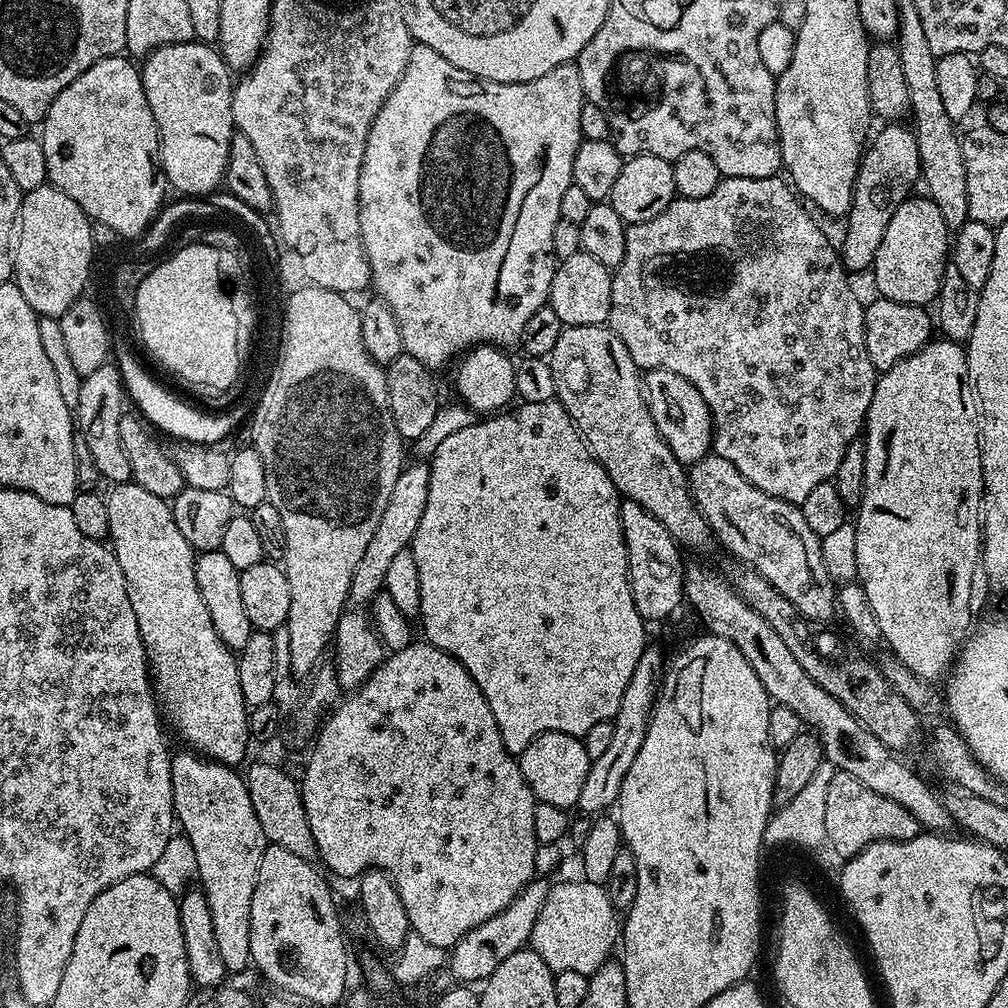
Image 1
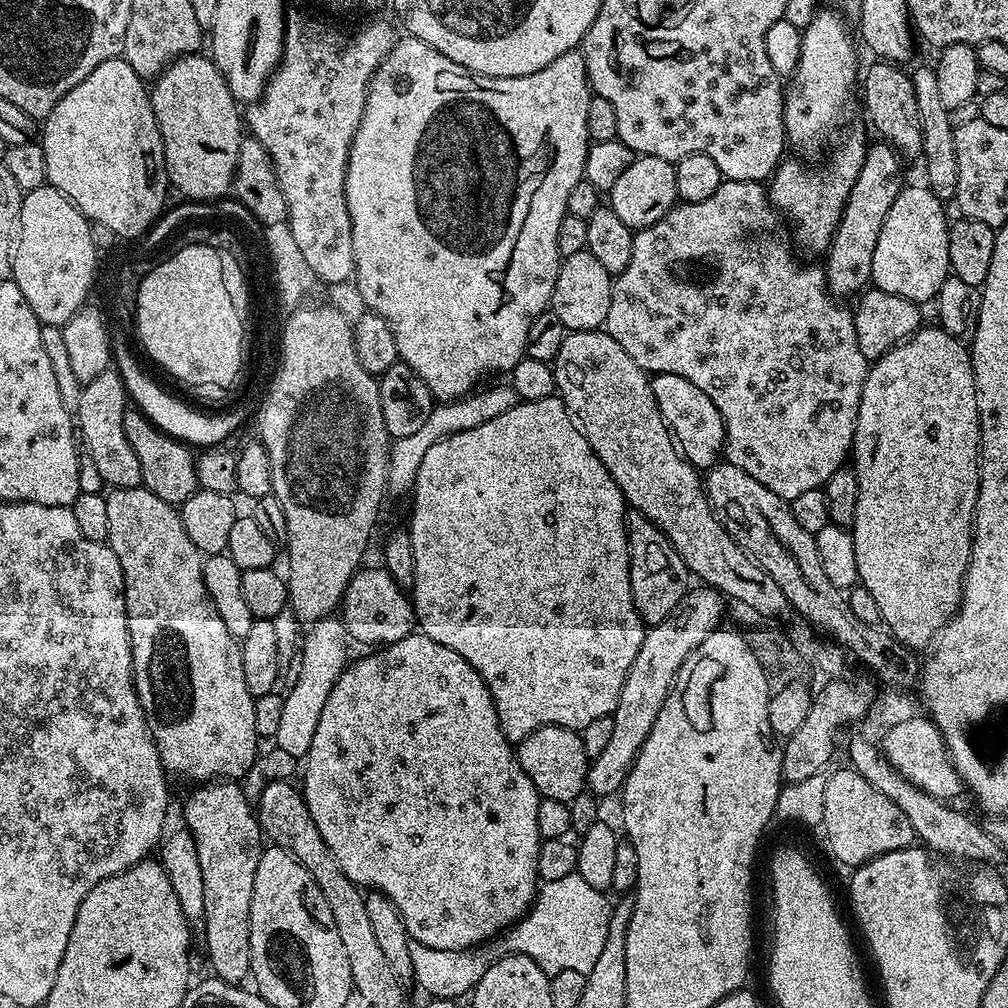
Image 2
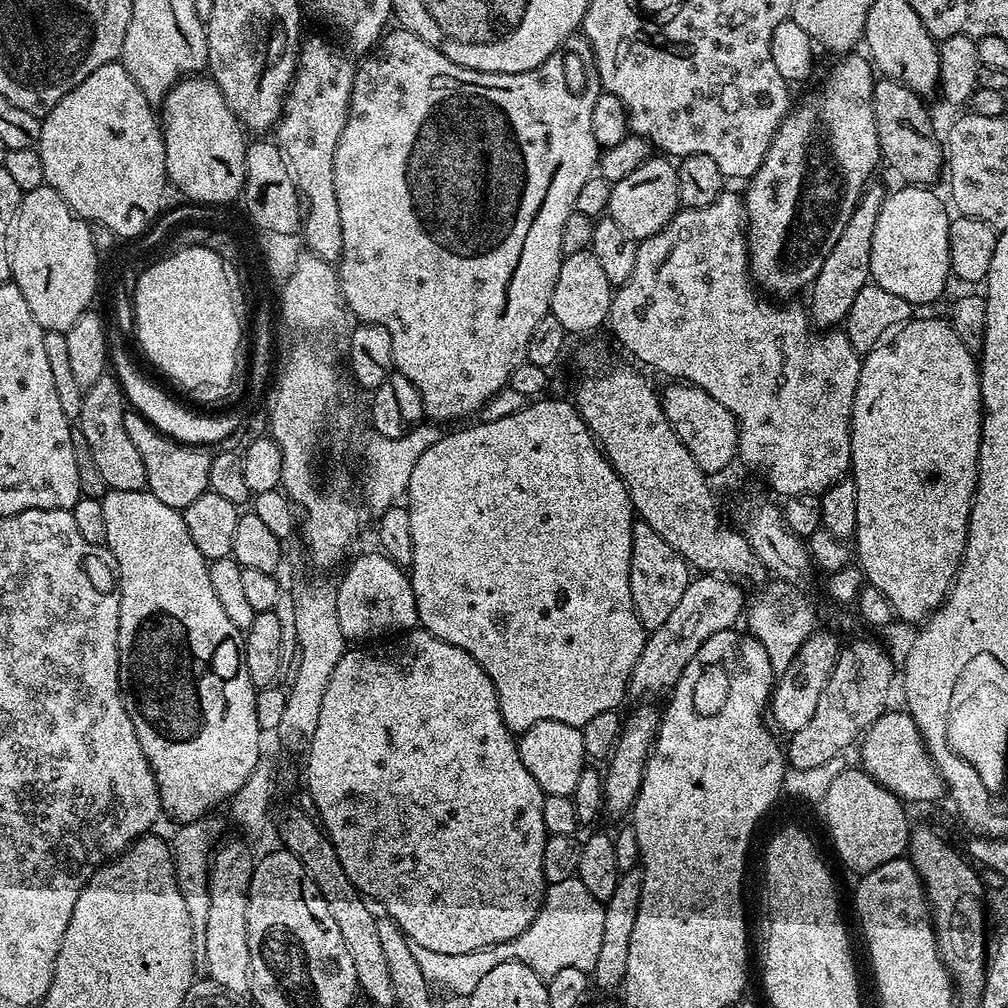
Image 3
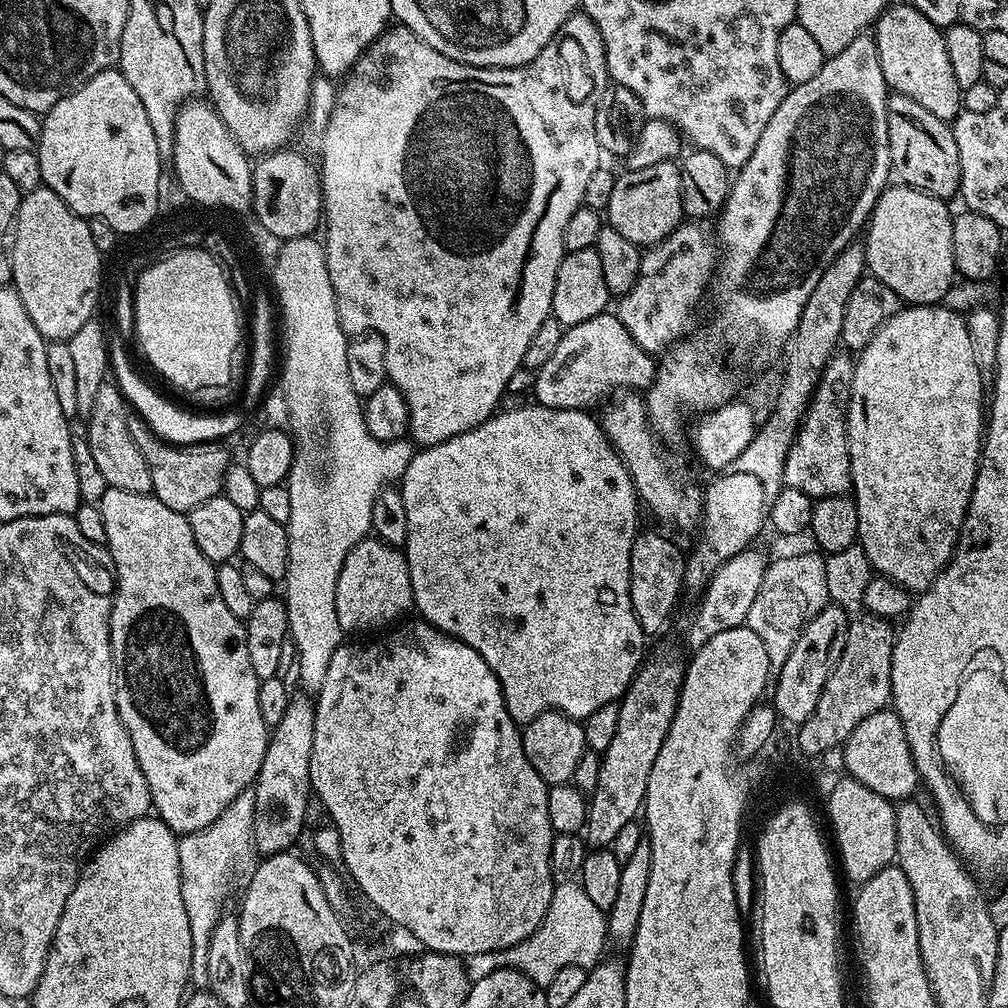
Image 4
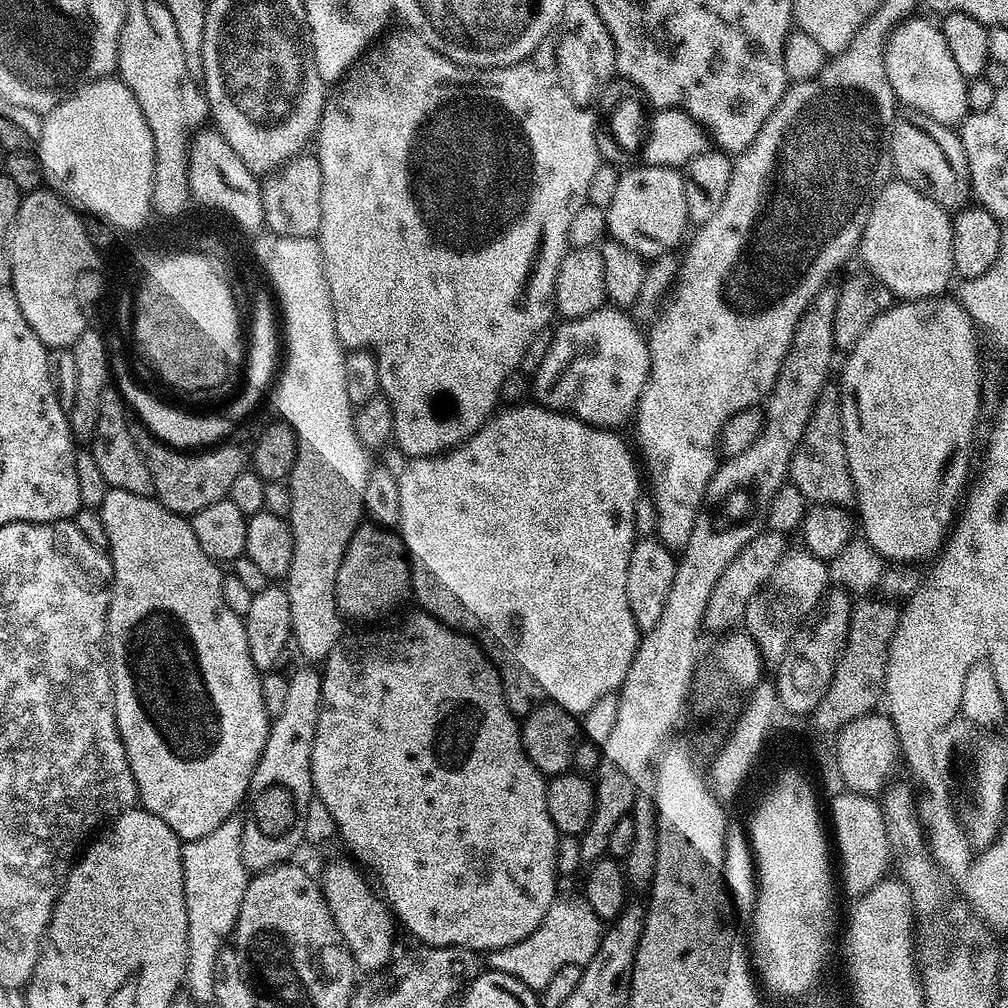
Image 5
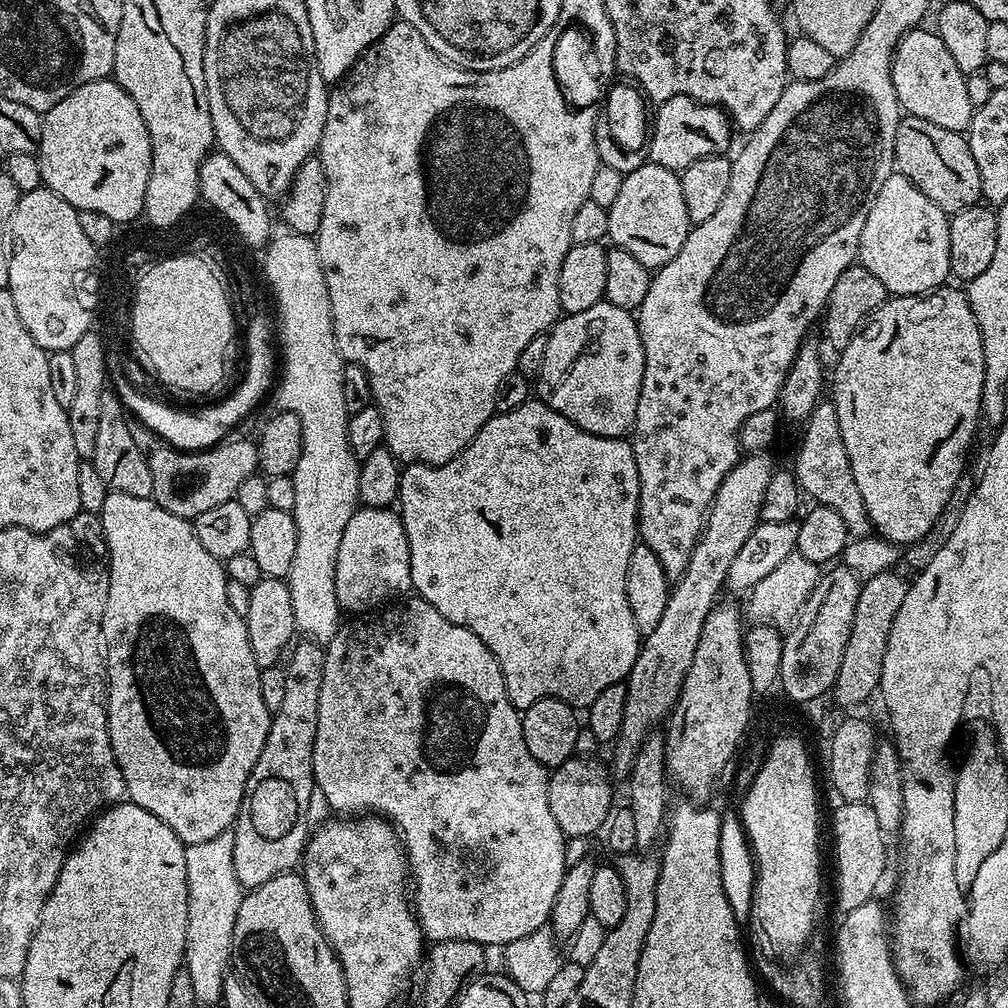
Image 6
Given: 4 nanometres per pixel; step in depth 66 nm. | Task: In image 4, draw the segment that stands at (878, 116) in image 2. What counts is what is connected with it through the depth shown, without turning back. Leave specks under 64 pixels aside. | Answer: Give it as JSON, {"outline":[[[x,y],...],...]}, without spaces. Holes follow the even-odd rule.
{"outline":[[[892,92],[886,102],[886,134],[888,135],[888,145],[890,146],[890,162],[892,163],[892,172],[895,179],[901,184],[907,184],[910,188],[916,188],[919,192],[925,192],[931,196],[936,196],[945,202],[951,201],[951,196],[955,197],[960,190],[960,167],[958,166],[958,144],[954,142],[954,134],[952,133],[952,125],[942,118],[934,118],[934,114],[930,114],[930,110],[918,106],[918,102],[914,102],[914,98],[906,98],[906,94],[901,92]]]}

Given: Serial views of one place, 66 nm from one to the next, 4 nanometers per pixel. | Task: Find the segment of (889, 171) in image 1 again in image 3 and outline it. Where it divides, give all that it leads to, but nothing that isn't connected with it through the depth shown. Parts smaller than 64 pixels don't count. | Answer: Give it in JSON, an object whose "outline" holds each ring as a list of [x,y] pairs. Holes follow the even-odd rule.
{"outline":[[[869,183],[865,188],[854,214],[850,216],[850,222],[846,222],[834,250],[830,250],[826,262],[822,262],[822,270],[818,270],[818,278],[810,286],[812,301],[806,304],[806,308],[817,329],[832,330],[843,325],[858,290],[862,290],[862,286],[872,280],[870,250],[874,246],[874,226],[878,223],[878,210],[882,210],[886,195],[886,188],[876,183]]]}

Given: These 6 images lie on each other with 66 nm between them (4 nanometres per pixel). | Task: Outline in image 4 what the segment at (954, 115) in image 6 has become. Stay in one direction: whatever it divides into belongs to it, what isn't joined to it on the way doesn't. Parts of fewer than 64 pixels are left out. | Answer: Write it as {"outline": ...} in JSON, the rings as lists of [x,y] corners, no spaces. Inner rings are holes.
{"outline":[[[911,3],[895,4],[885,8],[874,25],[878,62],[882,62],[888,87],[892,92],[906,94],[906,98],[914,98],[914,102],[930,110],[934,118],[951,122],[962,111],[962,89],[954,79],[950,57],[946,55],[944,33]]]}

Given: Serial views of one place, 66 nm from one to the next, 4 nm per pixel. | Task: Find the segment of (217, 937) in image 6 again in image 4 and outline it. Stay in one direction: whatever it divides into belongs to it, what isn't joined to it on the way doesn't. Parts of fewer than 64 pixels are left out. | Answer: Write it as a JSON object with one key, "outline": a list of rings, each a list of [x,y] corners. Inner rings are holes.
{"outline":[[[249,790],[238,794],[226,810],[210,826],[197,832],[185,832],[178,839],[178,870],[182,878],[182,906],[186,906],[186,918],[190,918],[190,970],[192,971],[191,983],[204,986],[208,983],[206,974],[206,957],[210,951],[210,934],[214,934],[214,926],[225,911],[224,903],[228,900],[236,884],[243,885],[252,876],[258,863],[256,843],[254,843],[254,798],[255,791]]]}

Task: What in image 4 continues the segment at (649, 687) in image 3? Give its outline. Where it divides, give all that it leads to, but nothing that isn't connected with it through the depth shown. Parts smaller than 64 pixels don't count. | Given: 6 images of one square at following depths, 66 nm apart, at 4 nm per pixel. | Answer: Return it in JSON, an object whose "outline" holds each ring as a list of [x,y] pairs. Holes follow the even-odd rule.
{"outline":[[[747,548],[727,560],[712,575],[703,592],[699,593],[696,613],[688,624],[689,649],[701,648],[710,638],[714,638],[714,634],[722,634],[722,630],[734,630],[745,623],[750,606],[759,598],[759,587],[770,563],[769,557],[764,557],[758,548]]]}

